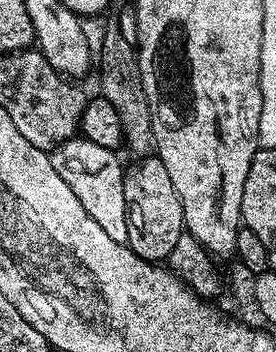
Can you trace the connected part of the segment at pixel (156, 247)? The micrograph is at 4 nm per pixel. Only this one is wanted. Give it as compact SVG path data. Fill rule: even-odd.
M157 155L147 156L134 170L124 176L124 199L128 215L129 247L145 261L162 263L180 243L184 236L184 211L180 203L180 195L176 195L176 187L172 187L172 178L168 175L168 167Z

